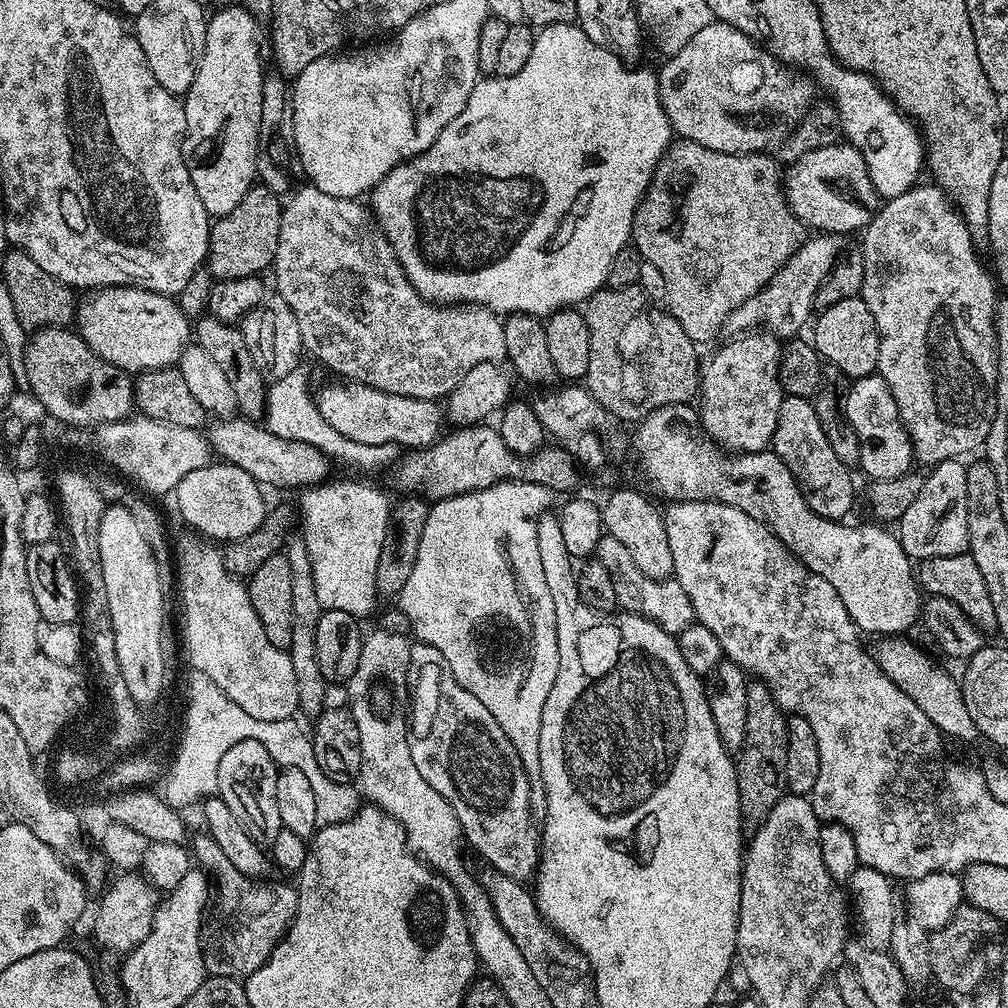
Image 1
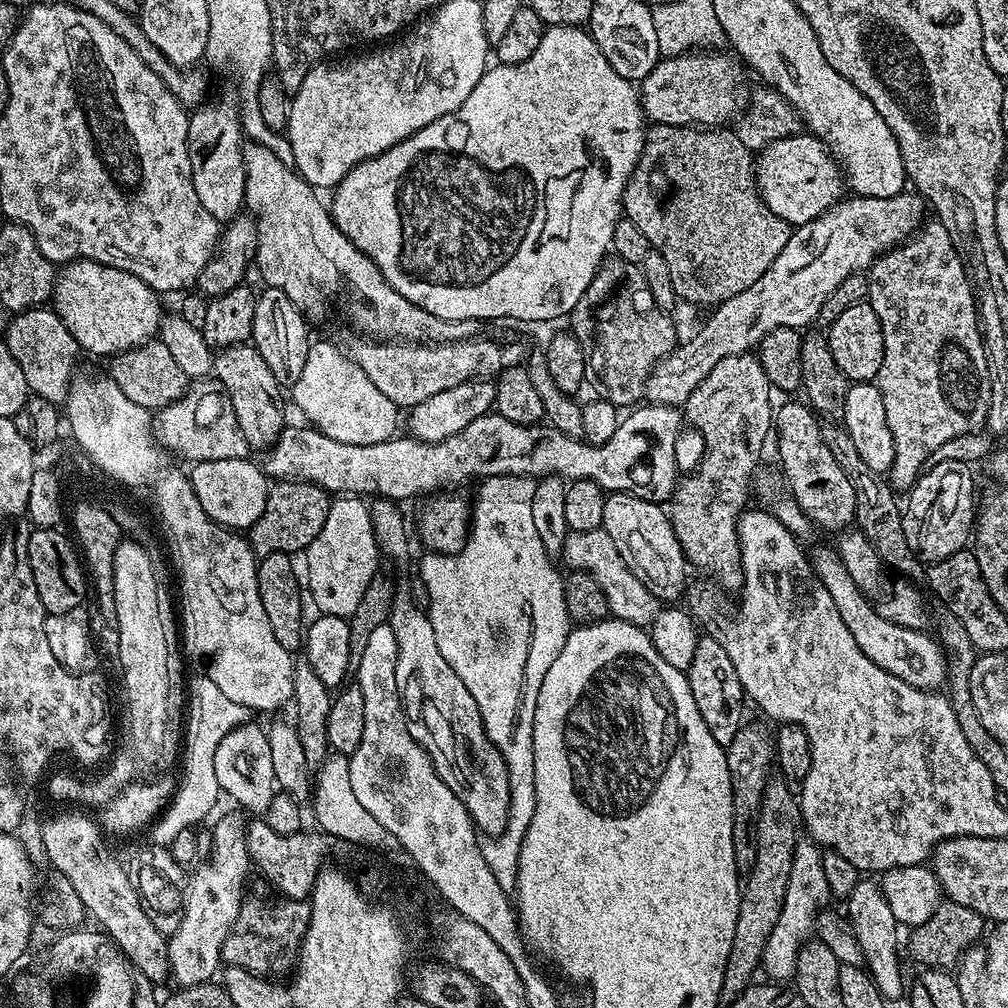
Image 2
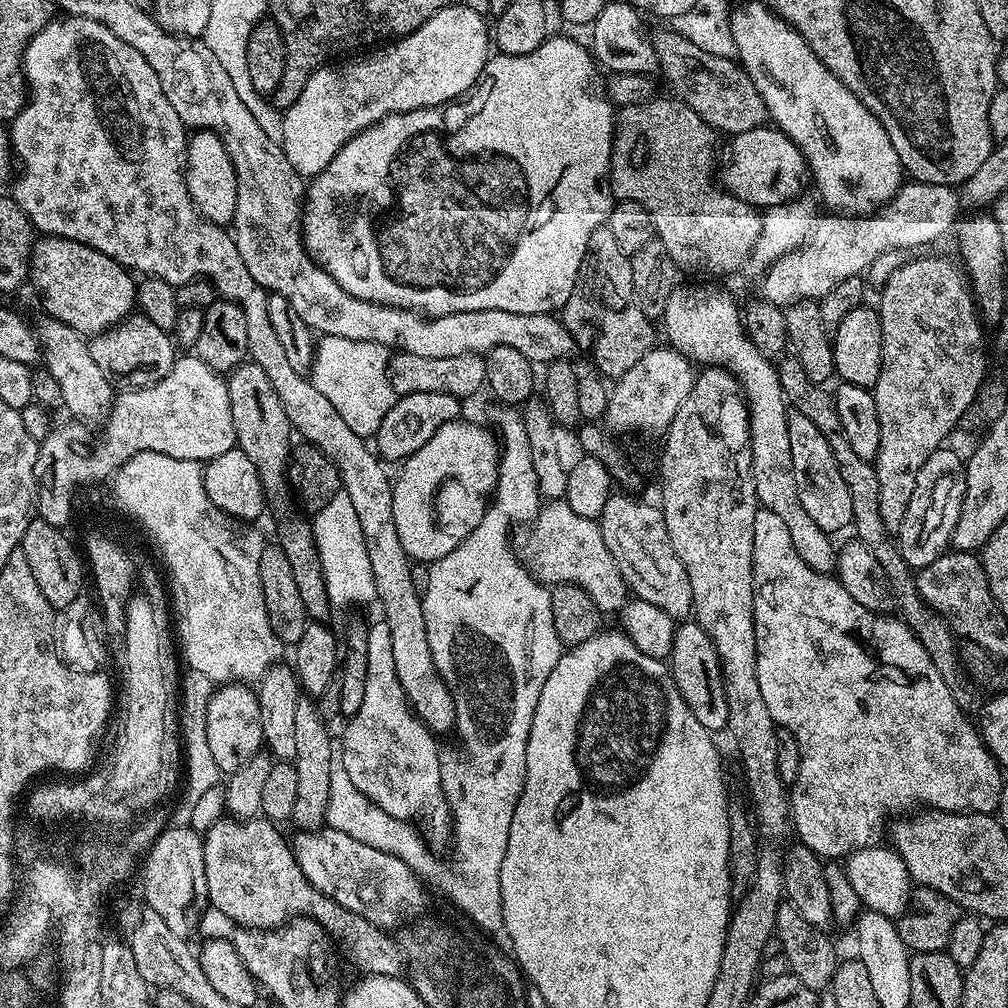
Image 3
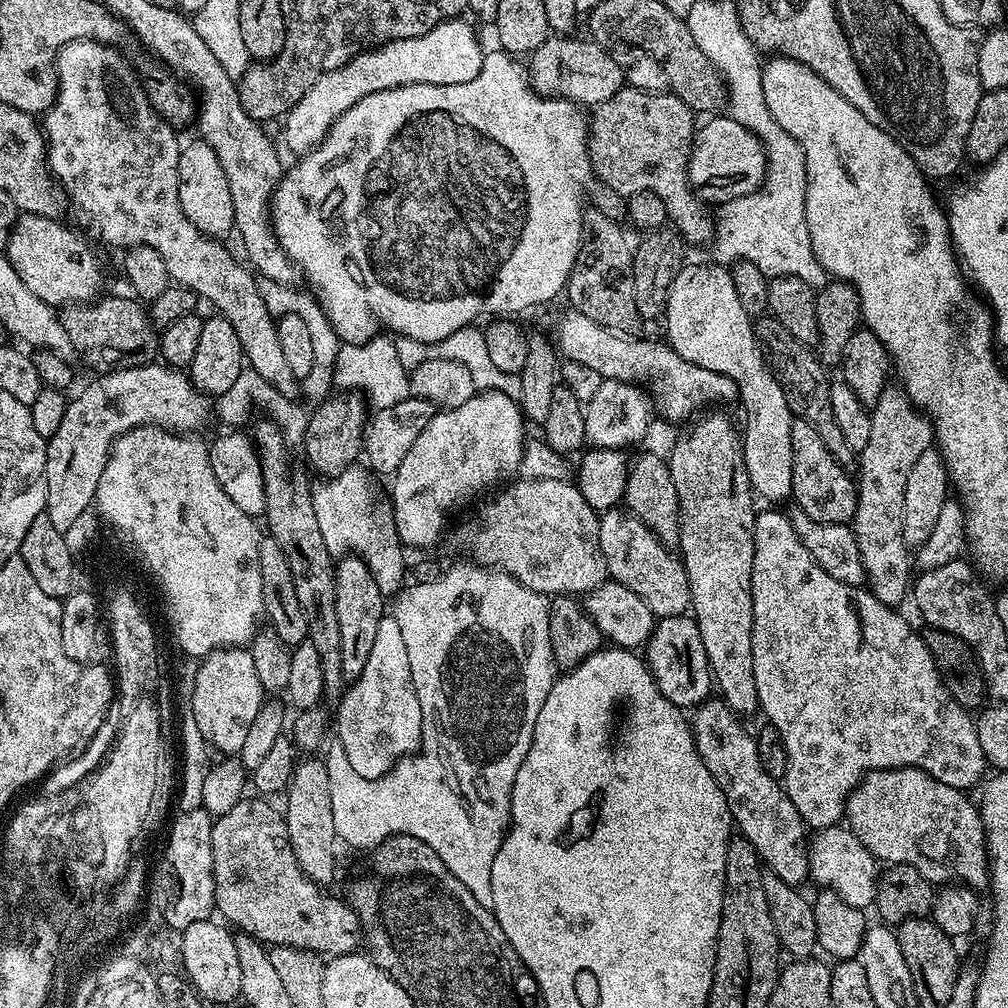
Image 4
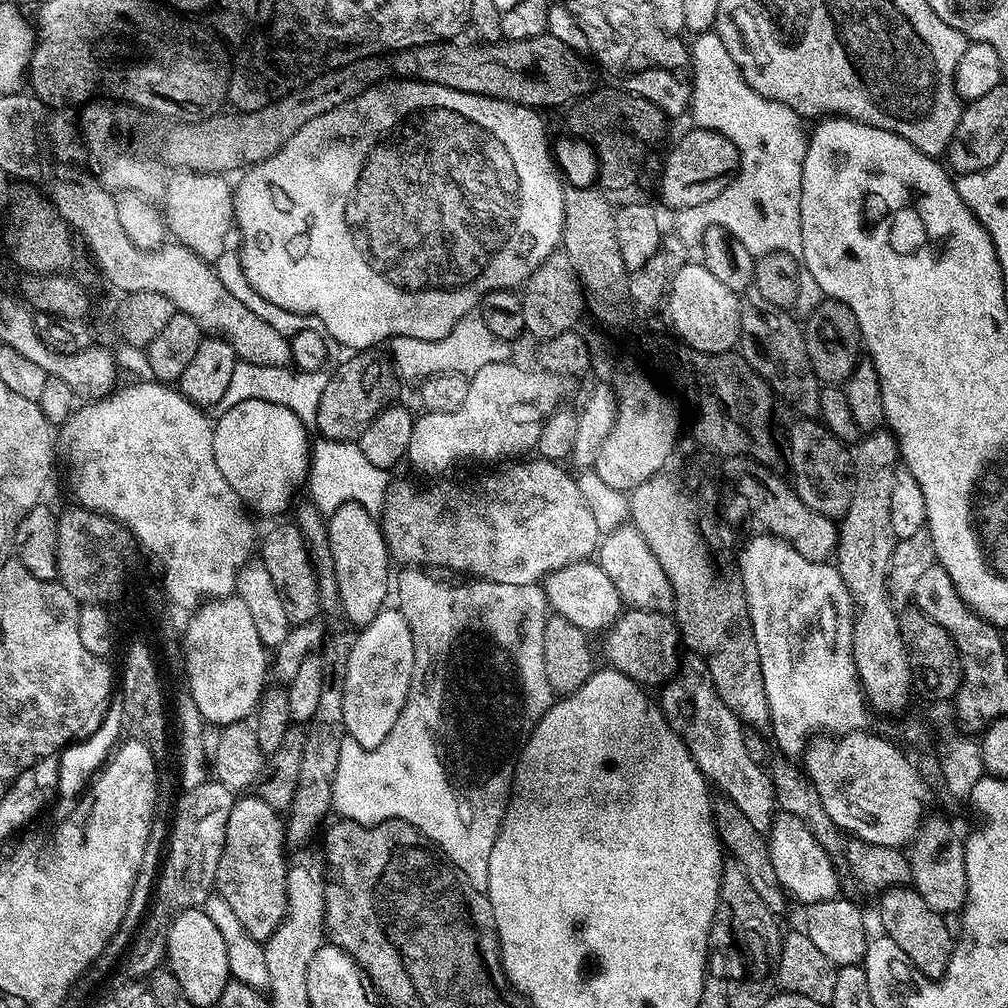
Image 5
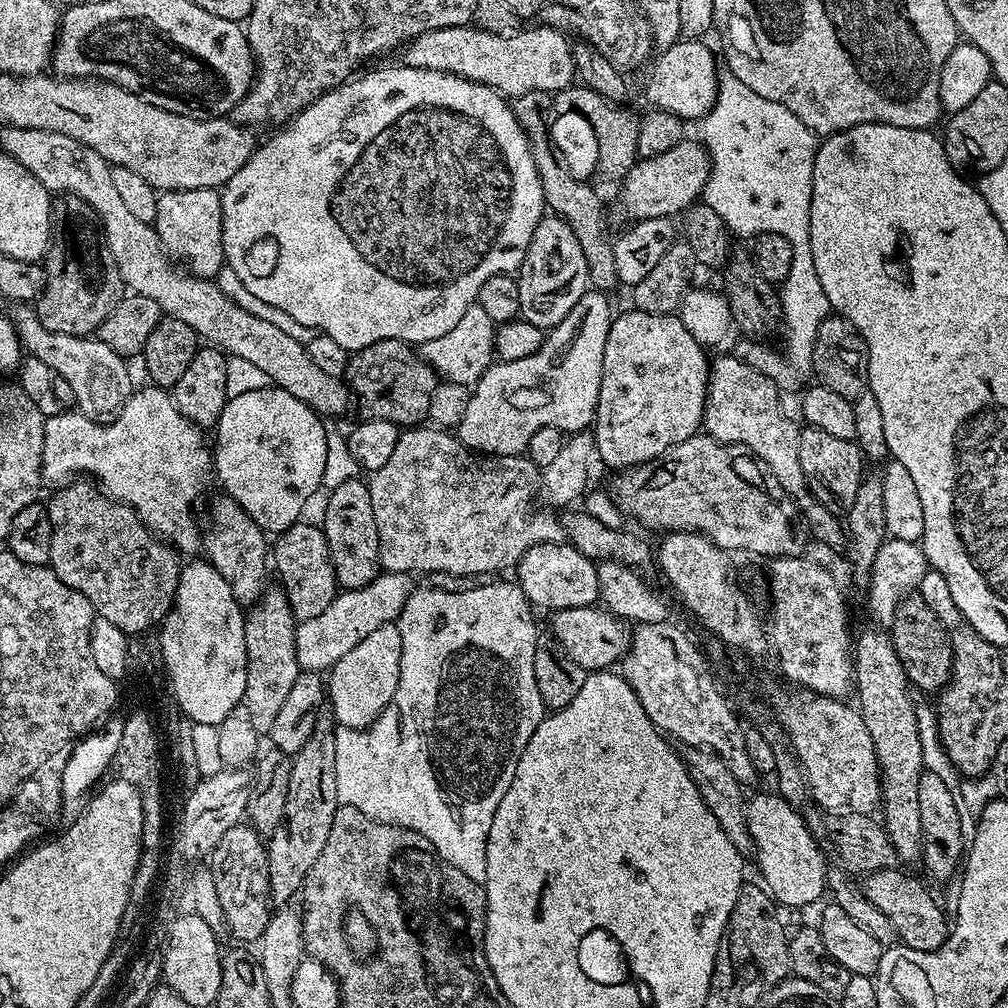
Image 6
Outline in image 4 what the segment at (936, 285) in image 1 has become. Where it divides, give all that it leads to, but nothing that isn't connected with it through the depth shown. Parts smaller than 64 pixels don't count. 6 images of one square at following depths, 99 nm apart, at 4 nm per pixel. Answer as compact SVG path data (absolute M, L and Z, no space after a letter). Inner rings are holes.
M900 386L885 388L882 398L871 405L870 411L870 439L858 454L860 476L856 486L856 513L850 527L858 538L867 591L876 596L878 602L900 606L910 592L910 549L902 534L906 478L910 478L918 454L933 447L934 429L931 420L908 399Z

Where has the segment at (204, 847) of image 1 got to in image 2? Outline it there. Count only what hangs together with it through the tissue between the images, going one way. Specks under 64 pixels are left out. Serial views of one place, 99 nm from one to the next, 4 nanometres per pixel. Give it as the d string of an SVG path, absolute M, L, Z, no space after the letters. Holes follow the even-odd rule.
M245 899L240 908L237 921L229 931L221 948L225 965L245 968L256 976L271 977L272 972L291 973L295 969L300 954L300 943L304 941L310 926L311 903L308 900L279 901L281 904L267 904L264 900Z

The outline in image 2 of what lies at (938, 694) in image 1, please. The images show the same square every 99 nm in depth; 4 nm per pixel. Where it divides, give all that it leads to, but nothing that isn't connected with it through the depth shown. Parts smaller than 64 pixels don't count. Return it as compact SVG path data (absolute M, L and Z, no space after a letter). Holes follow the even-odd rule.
M831 547L828 548L816 548L810 552L812 568L822 586L826 586L830 598L834 598L834 606L838 606L838 618L846 622L846 630L850 630L854 642L858 642L858 650L862 650L870 662L882 666L894 674L894 678L902 678L902 682L910 686L925 690L943 689L948 679L944 649L927 631L919 632L898 626L898 622L886 622L886 618L878 614L876 604L868 601L871 599L858 586L854 586L854 580L850 574L846 574L846 566L842 566L839 555Z

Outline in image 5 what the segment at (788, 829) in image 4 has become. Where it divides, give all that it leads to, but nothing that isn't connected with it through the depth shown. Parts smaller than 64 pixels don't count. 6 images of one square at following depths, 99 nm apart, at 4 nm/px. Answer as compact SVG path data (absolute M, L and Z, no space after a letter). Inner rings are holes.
M695 654L689 657L679 675L663 685L661 692L664 693L658 696L660 710L690 750L701 774L714 785L715 791L724 792L720 794L738 806L738 810L742 810L742 814L746 814L760 832L767 833L778 816L771 775L756 764L754 758L750 758L745 725L733 714L730 706L722 702L703 658Z

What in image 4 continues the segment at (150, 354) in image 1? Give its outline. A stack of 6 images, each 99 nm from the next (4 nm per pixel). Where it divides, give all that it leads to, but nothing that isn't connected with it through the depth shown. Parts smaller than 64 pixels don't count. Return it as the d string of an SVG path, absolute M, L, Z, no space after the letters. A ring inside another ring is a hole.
M39 212L17 215L16 225L8 239L6 255L14 266L18 278L26 282L27 288L42 302L53 306L86 304L101 295L100 264L88 244L75 236L59 219L41 216Z

